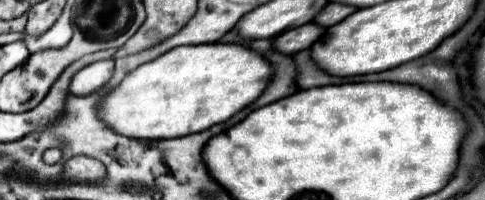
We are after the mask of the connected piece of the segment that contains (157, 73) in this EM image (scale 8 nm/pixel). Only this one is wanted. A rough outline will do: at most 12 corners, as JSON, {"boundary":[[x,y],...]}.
{"boundary":[[241,44],[179,46],[127,74],[99,116],[123,136],[227,122],[271,84]]}

